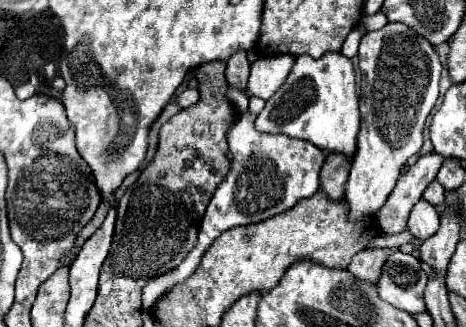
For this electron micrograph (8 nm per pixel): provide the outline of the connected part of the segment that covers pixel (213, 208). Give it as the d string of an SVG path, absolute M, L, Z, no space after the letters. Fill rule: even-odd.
M242 113L238 121L232 125L228 131L228 145L232 153L232 167L224 183L216 189L216 195L212 197L202 225L198 233L198 243L194 251L190 251L188 259L182 263L182 267L170 271L168 275L160 275L160 279L152 279L144 287L142 295L142 309L148 311L170 287L182 283L188 279L200 265L202 255L206 249L224 233L240 225L250 225L250 223L260 223L264 219L270 219L272 215L278 215L292 207L298 199L310 197L318 191L318 173L320 167L326 159L326 155L314 147L310 141L302 139L292 139L286 135L266 135L258 133L254 129L254 117L250 113Z

